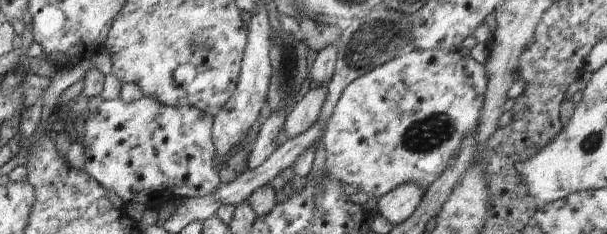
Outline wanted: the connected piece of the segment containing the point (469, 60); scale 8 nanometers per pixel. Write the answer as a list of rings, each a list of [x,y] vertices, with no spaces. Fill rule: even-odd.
[[[415,48],[407,54],[398,55],[395,59],[372,69],[347,85],[337,105],[334,107],[329,121],[325,123],[320,148],[324,155],[325,173],[332,178],[338,179],[342,184],[349,183],[349,185],[359,187],[360,191],[373,196],[374,199],[379,199],[403,184],[414,183],[419,187],[428,188],[448,169],[459,149],[464,144],[464,140],[478,127],[482,107],[484,106],[487,82],[484,64],[478,63],[471,56],[462,55],[458,49],[445,51],[443,48],[432,50],[418,50]]]

